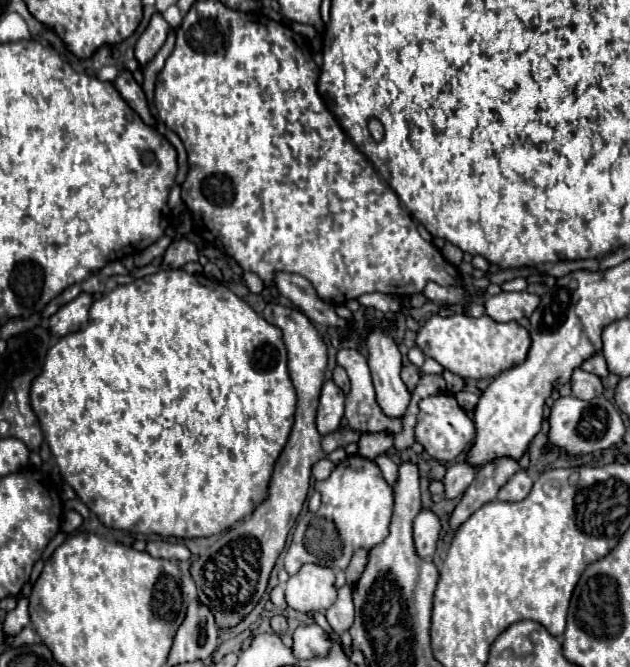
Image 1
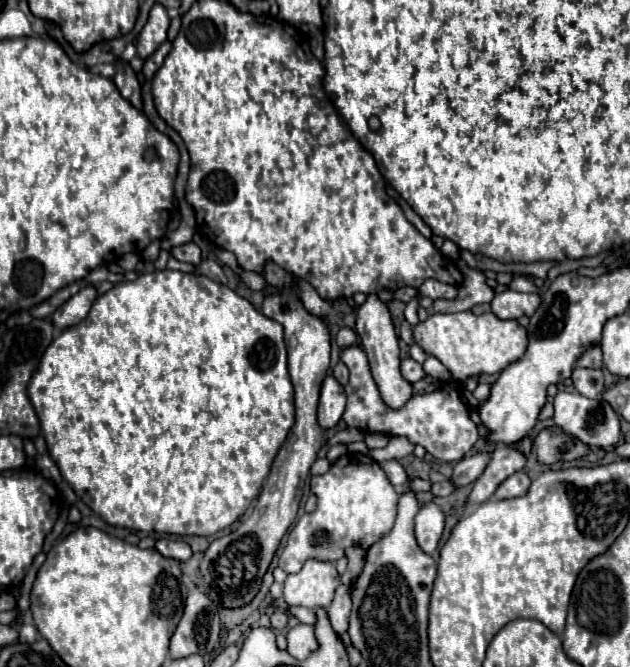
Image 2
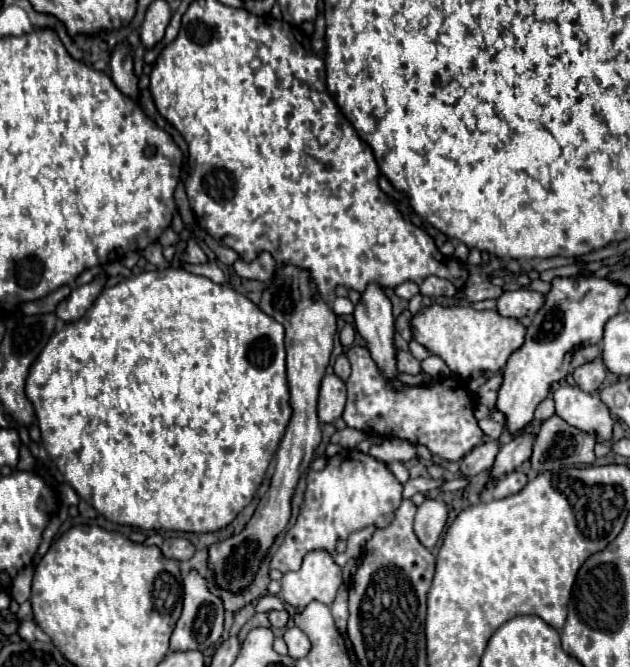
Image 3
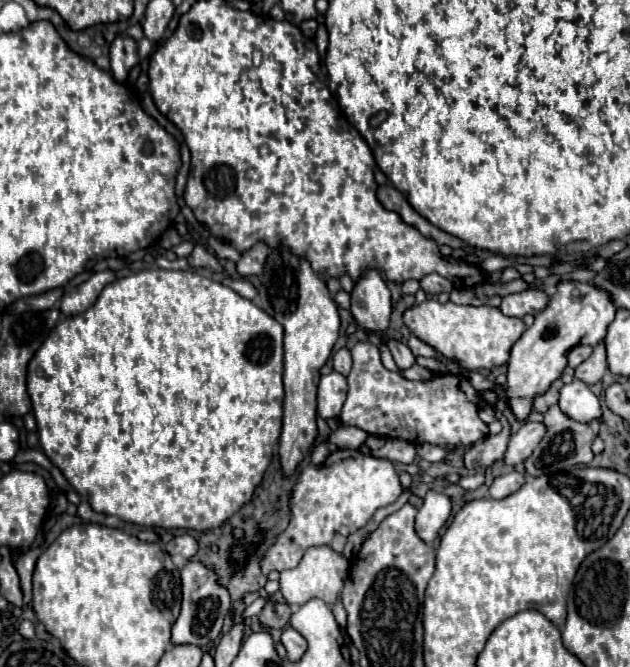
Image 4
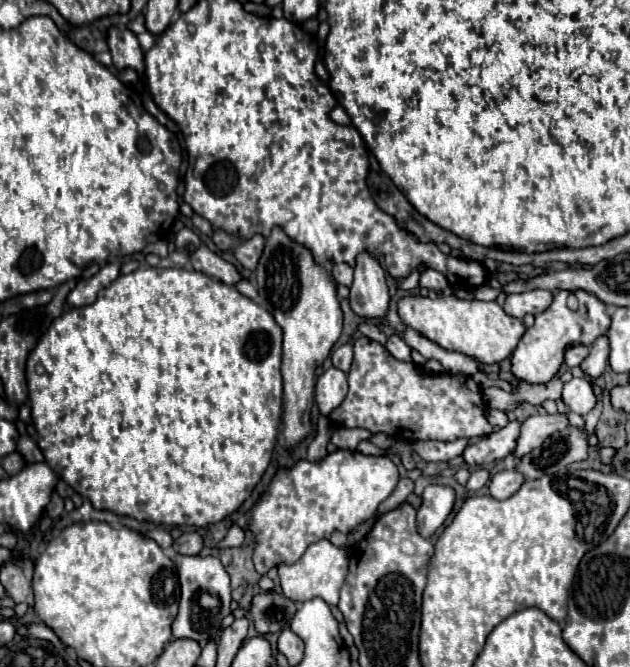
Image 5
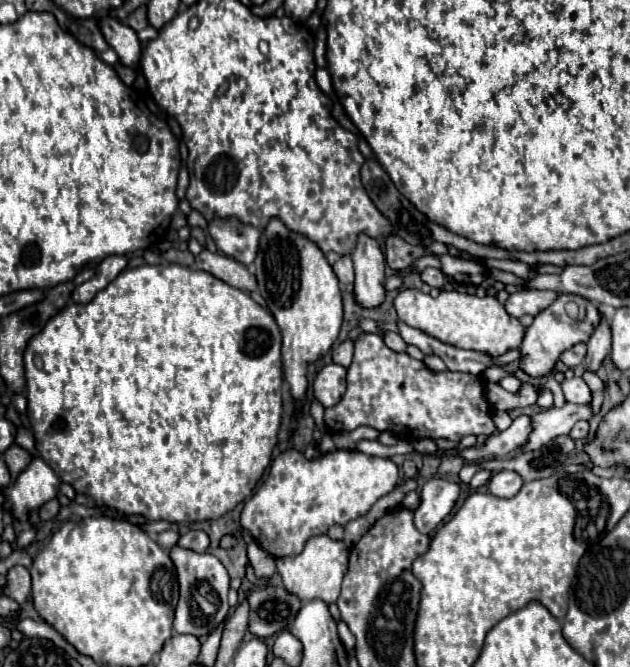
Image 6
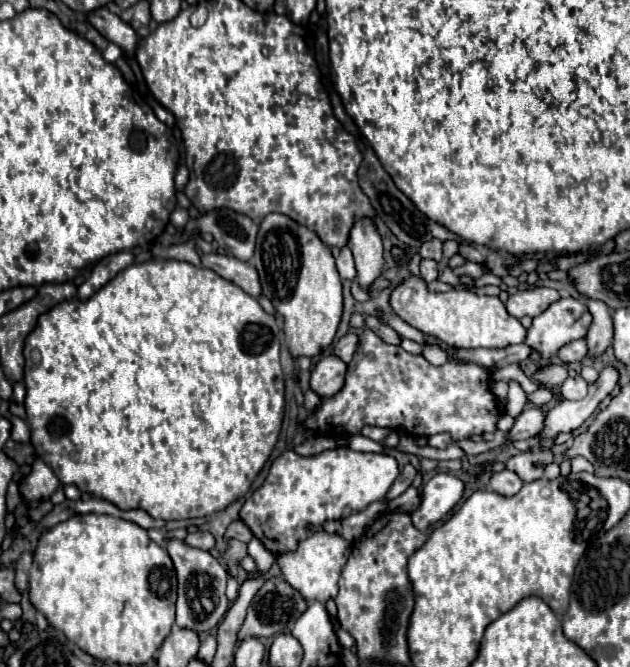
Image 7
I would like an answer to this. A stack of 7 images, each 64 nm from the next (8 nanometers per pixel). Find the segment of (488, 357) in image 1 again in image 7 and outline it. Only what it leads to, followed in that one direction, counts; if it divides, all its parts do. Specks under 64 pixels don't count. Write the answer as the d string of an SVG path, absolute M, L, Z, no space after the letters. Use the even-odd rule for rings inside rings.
M408 278L394 288L390 306L410 326L456 348L506 348L510 344L522 344L526 338L526 328L506 312L506 306L498 296L478 296L458 288L428 292L426 282L420 278Z

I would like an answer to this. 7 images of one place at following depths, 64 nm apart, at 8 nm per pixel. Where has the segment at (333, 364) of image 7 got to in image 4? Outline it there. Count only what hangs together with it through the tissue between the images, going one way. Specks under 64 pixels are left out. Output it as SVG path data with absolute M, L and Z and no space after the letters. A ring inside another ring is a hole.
M330 372L320 378L318 384L318 414L324 420L336 418L346 402L346 378L338 372Z

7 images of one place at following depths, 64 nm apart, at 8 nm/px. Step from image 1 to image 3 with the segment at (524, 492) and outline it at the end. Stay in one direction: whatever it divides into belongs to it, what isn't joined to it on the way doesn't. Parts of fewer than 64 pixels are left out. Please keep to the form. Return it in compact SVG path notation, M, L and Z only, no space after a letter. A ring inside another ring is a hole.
M510 472L506 478L500 478L492 490L494 498L508 498L512 494L518 494L528 484L528 478L524 472Z

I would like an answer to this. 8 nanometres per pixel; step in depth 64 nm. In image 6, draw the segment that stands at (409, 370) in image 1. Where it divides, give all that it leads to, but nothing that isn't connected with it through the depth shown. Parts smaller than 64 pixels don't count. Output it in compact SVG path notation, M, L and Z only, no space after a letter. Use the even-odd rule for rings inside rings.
M386 332L386 334L384 334L384 342L386 342L386 346L388 346L390 350L394 350L394 352L398 352L398 354L406 352L406 342L402 340L402 336L400 336L398 332Z

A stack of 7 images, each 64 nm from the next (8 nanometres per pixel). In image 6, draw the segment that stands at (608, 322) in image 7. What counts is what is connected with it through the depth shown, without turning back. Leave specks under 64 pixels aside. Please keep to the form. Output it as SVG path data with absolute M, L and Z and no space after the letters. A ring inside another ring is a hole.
M606 320L598 326L598 330L592 334L588 342L588 354L584 358L584 366L590 372L598 372L604 358L610 354L610 326Z

